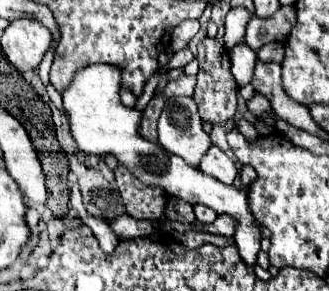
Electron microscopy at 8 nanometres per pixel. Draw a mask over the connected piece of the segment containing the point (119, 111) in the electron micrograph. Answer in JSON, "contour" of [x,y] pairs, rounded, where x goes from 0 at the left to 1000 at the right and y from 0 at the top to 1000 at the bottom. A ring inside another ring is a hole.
{"contour":[[[258,223],[222,258],[222,278],[185,320],[191,368],[210,402],[210,457],[234,491],[234,512],[295,546],[325,546],[331,533],[343,533],[356,560],[392,581],[429,629],[453,643],[489,643],[508,670],[544,677],[581,704],[629,704],[660,732],[696,732],[726,766],[714,794],[714,842],[726,849],[726,876],[745,904],[775,911],[793,801],[757,725],[751,663],[708,636],[666,629],[660,615],[641,615],[641,601],[617,601],[617,588],[605,588],[599,574],[574,574],[556,546],[526,546],[526,533],[489,498],[441,478],[422,457],[435,381],[380,368],[368,354],[368,258],[374,237],[350,223]]]}

